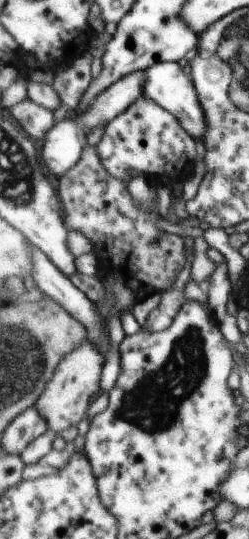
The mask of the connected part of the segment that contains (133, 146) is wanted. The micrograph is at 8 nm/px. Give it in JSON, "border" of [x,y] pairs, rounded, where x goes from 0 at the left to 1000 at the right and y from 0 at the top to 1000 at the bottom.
{"border":[[[590,176],[566,180],[462,224],[446,224],[382,262],[430,314],[462,328],[502,336],[526,336],[558,325],[687,325],[679,288],[695,288],[703,295],[735,291],[743,302],[799,295],[791,260],[751,243],[731,223]]]}

